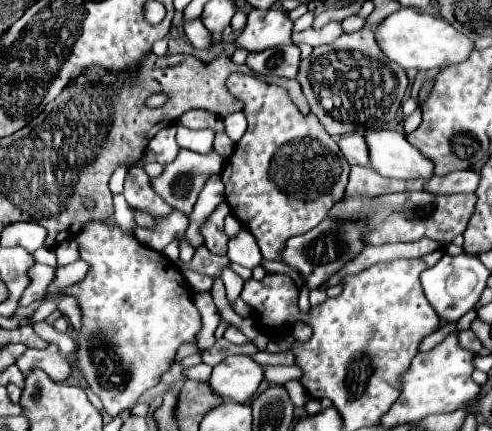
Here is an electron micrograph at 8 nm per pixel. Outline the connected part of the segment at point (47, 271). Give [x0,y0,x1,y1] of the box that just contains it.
[19,263,55,307]

